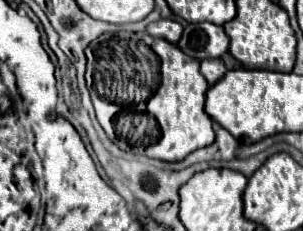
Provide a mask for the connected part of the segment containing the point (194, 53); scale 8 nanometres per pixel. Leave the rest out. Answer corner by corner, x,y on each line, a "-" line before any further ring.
203,21
189,23
179,39
179,49
187,55
203,61
209,57
221,57
229,51
229,37
225,35
221,25

